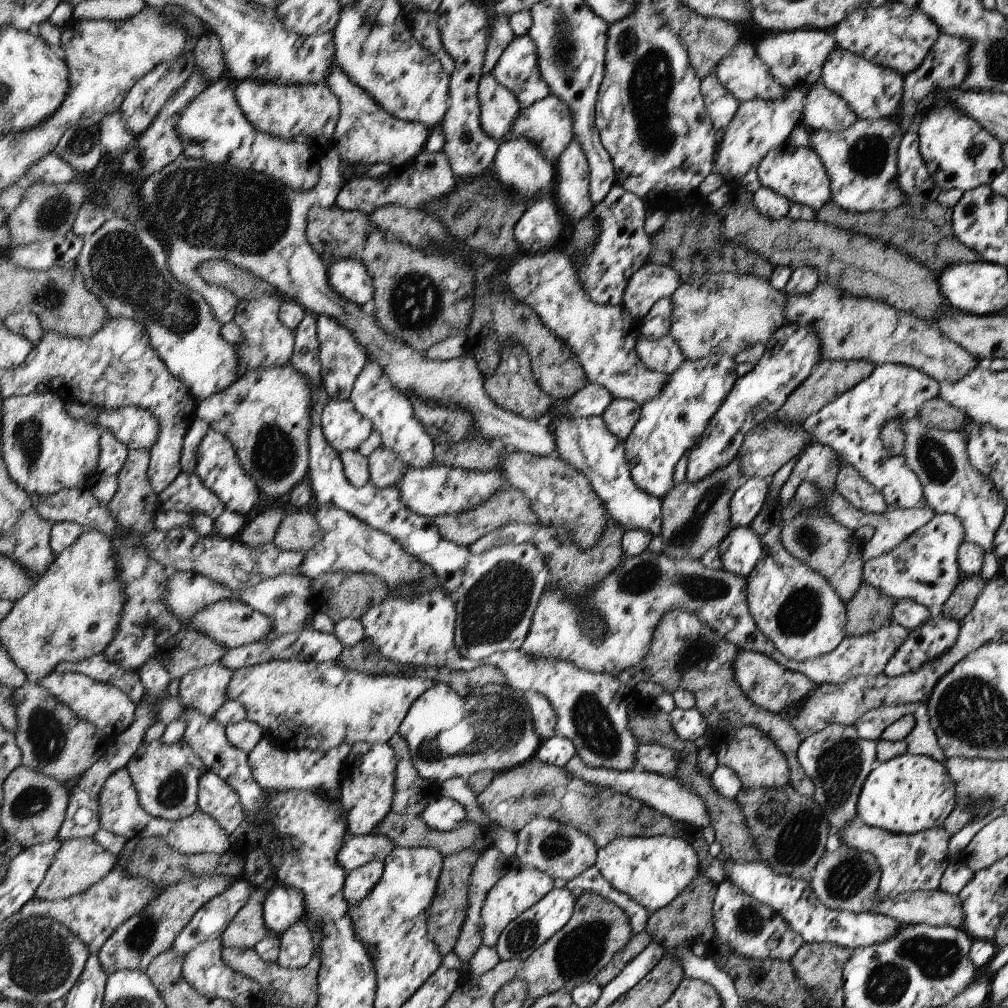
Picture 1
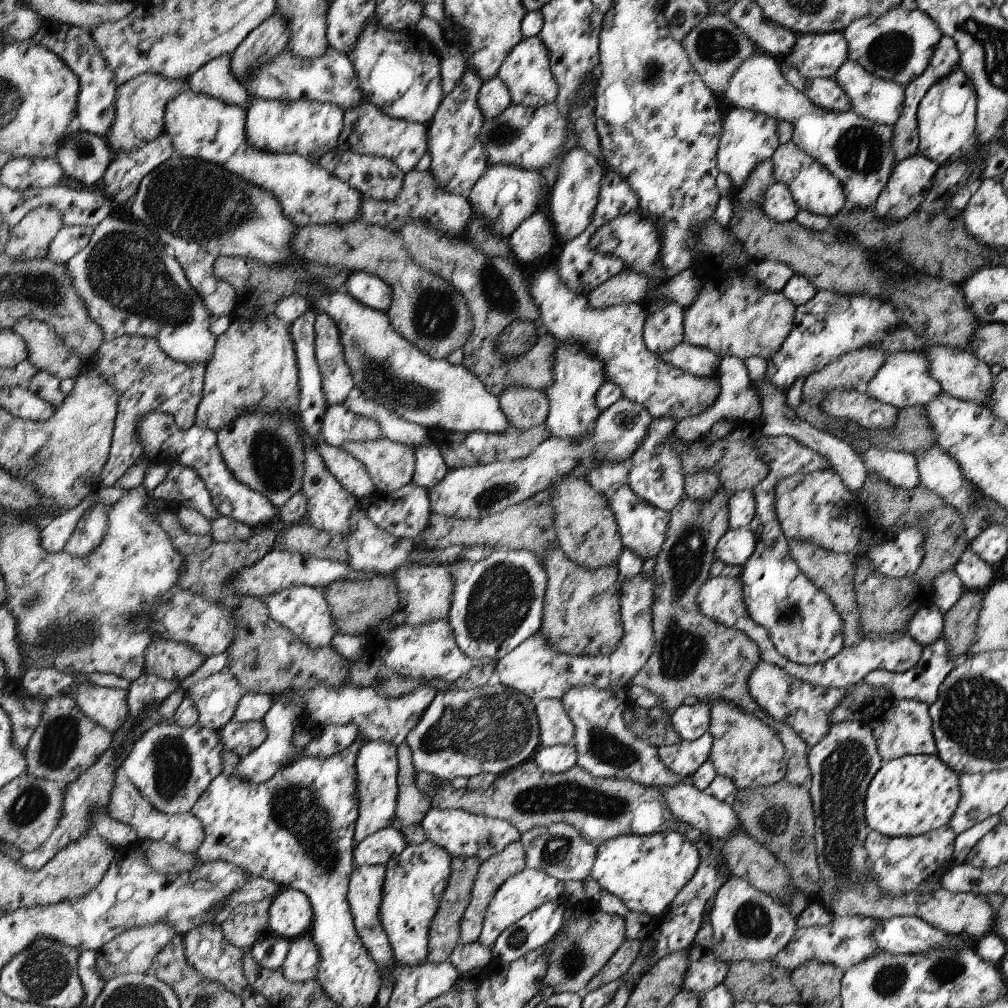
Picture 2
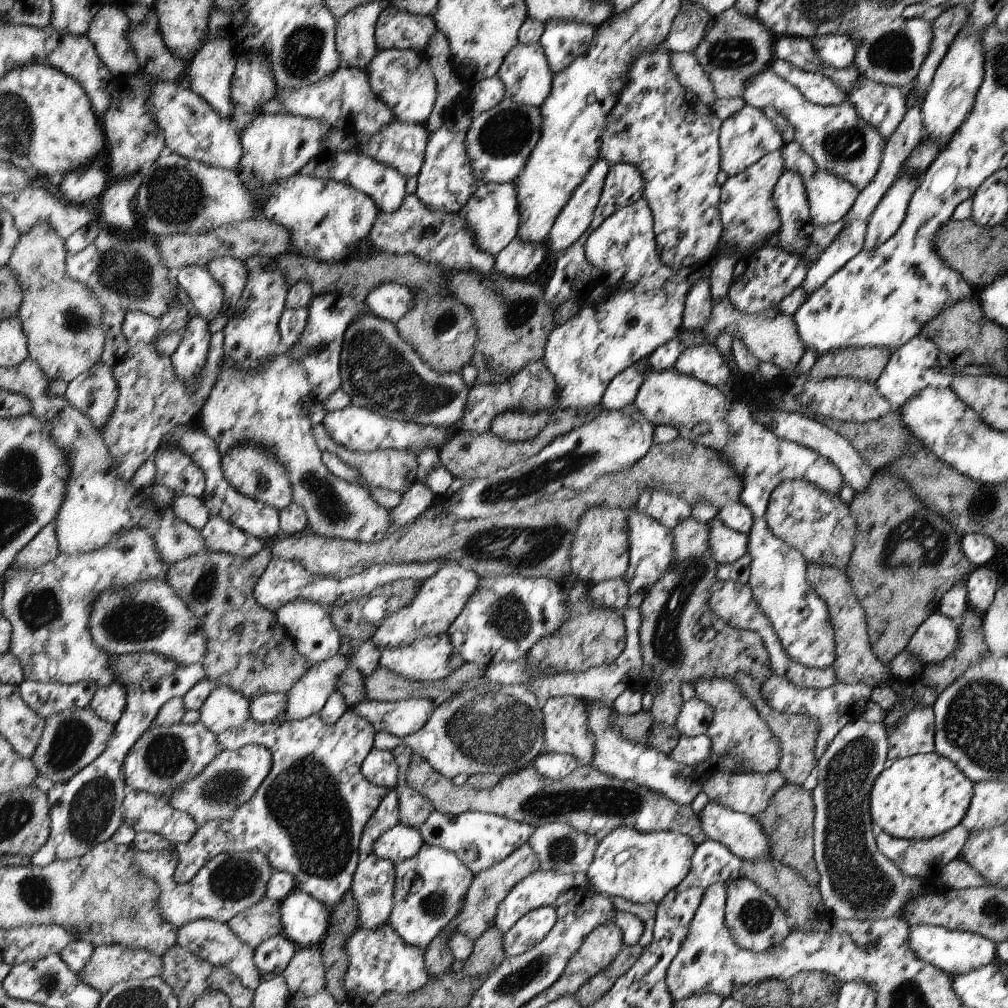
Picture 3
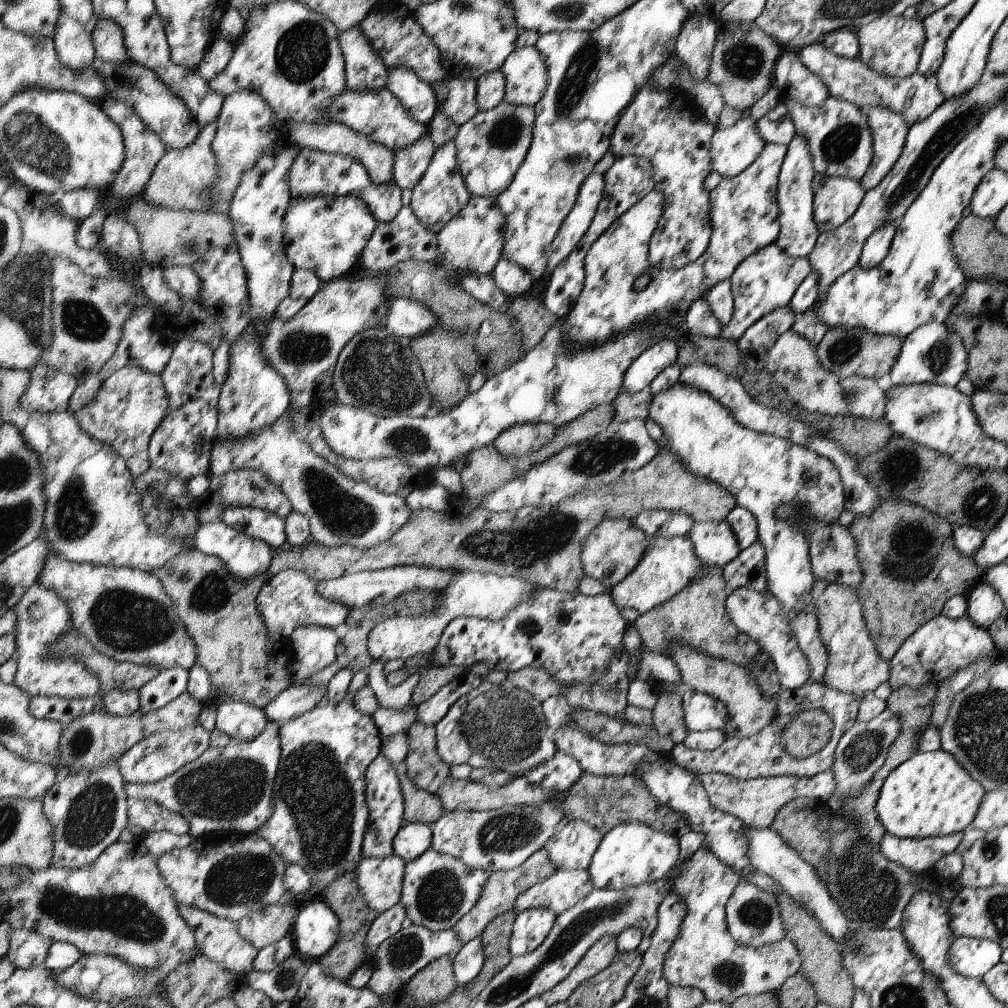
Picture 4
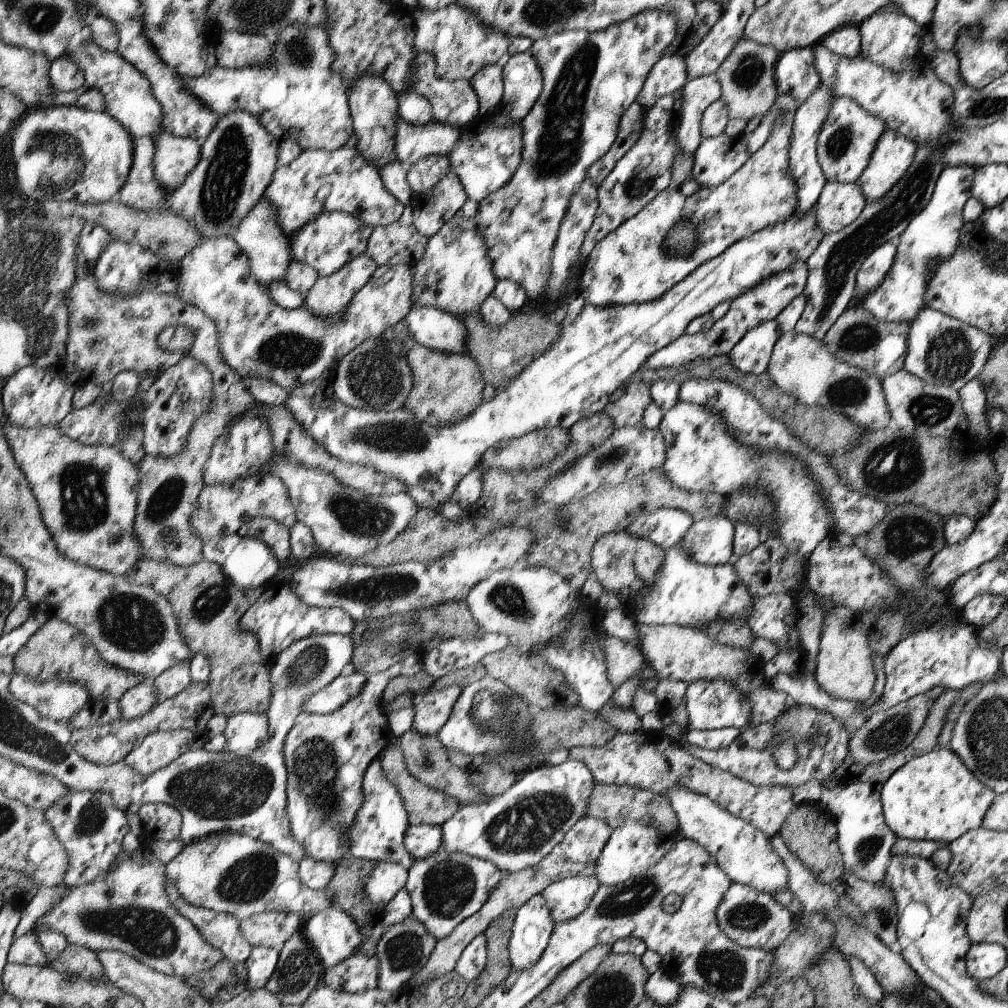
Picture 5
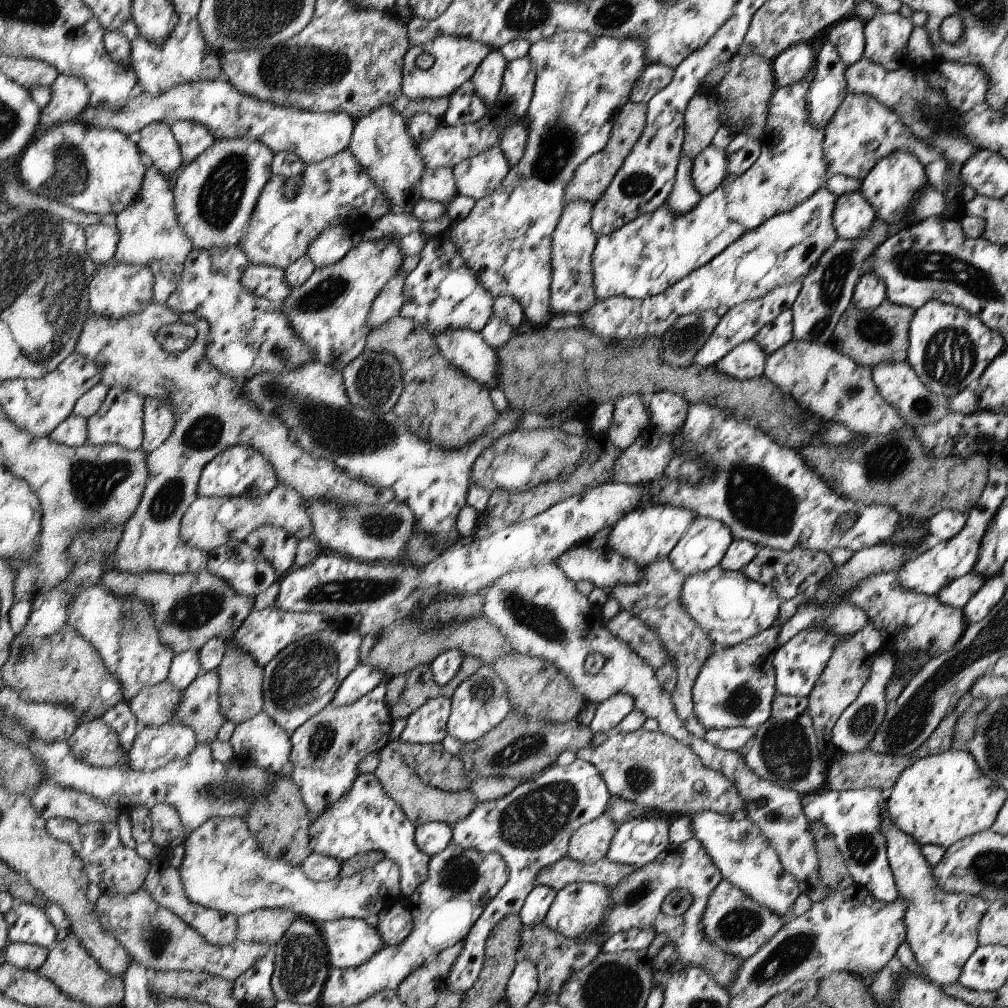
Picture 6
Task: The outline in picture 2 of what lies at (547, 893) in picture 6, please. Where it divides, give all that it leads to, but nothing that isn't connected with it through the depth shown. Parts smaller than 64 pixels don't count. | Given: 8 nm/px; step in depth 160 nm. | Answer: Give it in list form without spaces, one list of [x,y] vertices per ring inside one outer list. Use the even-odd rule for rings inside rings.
[[[557,901],[544,903],[504,930],[491,948],[491,954],[501,964],[510,964],[551,942],[560,932],[565,906]]]

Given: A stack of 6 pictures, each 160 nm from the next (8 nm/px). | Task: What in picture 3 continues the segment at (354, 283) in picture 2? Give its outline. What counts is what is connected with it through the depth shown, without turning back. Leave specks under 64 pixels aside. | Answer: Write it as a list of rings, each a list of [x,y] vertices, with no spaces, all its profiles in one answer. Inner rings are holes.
[[[388,282],[372,289],[364,302],[374,316],[396,324],[415,306],[415,294],[412,287]]]

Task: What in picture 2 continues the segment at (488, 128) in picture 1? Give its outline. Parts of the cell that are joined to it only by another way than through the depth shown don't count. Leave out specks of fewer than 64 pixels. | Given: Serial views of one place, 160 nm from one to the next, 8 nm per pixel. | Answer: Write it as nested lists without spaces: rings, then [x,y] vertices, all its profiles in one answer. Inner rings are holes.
[[[500,77],[482,83],[477,94],[477,105],[486,119],[498,117],[512,104],[510,88]]]

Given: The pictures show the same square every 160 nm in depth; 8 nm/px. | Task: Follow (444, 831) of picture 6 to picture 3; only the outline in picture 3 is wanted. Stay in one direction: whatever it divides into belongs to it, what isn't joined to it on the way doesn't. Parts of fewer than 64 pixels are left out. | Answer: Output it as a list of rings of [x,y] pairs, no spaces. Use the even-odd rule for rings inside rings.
[[[399,823],[375,842],[372,853],[399,864],[415,857],[424,844],[426,842],[419,829]]]

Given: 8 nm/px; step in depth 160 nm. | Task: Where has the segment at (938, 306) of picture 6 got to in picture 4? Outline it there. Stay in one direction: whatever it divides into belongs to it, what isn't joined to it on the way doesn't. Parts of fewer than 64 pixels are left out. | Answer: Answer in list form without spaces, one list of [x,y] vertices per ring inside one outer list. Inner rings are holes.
[[[930,322],[903,340],[902,353],[889,375],[892,386],[938,383],[955,387],[966,377],[968,368],[968,353],[962,338],[954,330],[948,330],[945,322]]]

